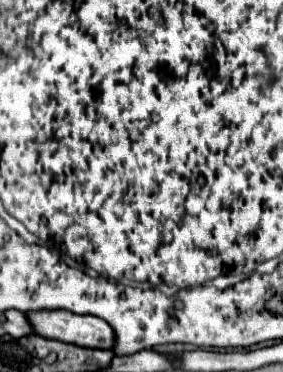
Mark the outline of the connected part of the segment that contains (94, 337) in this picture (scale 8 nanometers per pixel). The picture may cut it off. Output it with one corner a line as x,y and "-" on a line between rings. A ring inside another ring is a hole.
37,310
27,312
33,334
77,344
83,348
111,348
113,330
97,316
79,316
69,310

